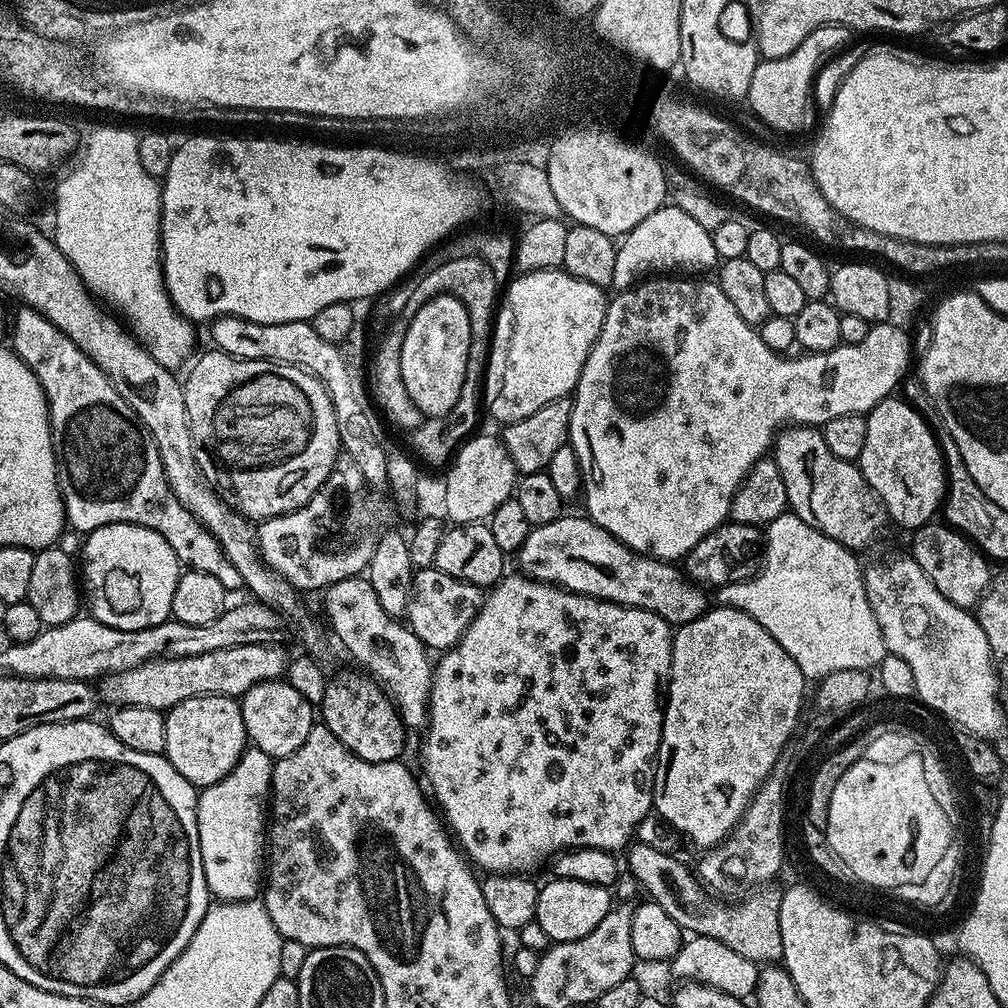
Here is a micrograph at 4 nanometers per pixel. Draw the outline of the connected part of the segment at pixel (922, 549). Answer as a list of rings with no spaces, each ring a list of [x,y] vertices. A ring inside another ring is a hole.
[[[929,522],[921,528],[915,529],[910,555],[912,559],[922,566],[922,570],[938,586],[938,590],[950,602],[954,602],[960,608],[969,610],[979,605],[981,596],[988,591],[990,583],[989,561],[983,552],[977,550],[972,541],[961,536],[954,528],[949,528],[947,523]]]

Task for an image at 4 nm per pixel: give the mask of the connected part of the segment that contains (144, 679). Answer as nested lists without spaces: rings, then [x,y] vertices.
[[[243,644],[229,648],[215,648],[193,656],[165,656],[147,660],[125,672],[111,673],[103,681],[104,692],[113,700],[113,705],[150,706],[167,710],[186,698],[195,696],[243,696],[250,686],[258,682],[278,680],[285,675],[290,656],[275,644]]]

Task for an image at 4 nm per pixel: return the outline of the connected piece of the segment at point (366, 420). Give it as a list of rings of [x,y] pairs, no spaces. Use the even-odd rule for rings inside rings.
[[[219,316],[211,321],[212,340],[217,349],[239,360],[279,360],[282,364],[302,367],[324,383],[336,408],[336,421],[343,451],[357,464],[364,476],[365,485],[380,490],[387,485],[386,456],[382,417],[374,407],[374,401],[366,391],[366,384],[352,373],[348,360],[343,356],[341,345],[331,344],[318,334],[315,323],[306,320],[259,324],[245,316]]]

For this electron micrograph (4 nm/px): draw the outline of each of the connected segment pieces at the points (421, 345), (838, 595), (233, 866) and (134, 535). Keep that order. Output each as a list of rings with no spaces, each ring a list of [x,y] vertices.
[[[445,294],[435,296],[427,300],[424,305],[414,314],[412,320],[407,321],[404,329],[404,341],[402,342],[402,382],[406,386],[406,394],[414,402],[414,406],[428,418],[439,418],[445,416],[458,402],[462,394],[462,382],[466,378],[466,366],[470,354],[470,342],[474,335],[474,316],[470,313],[469,305],[456,296]]]
[[[789,510],[766,526],[764,532],[764,564],[756,576],[744,581],[732,581],[720,589],[723,605],[748,613],[771,634],[796,662],[807,679],[820,680],[830,673],[844,669],[877,667],[888,654],[881,627],[869,604],[865,590],[864,570],[851,549],[827,538],[816,527],[803,522]]]
[[[249,747],[230,774],[199,793],[198,838],[206,886],[217,901],[255,900],[262,892],[262,857],[266,852],[266,805],[272,790],[273,757]]]
[[[107,524],[87,533],[82,544],[83,556],[82,580],[86,585],[87,603],[88,600],[92,603],[92,619],[106,626],[114,626],[118,630],[142,630],[163,624],[172,616],[174,590],[180,581],[182,565],[166,538],[162,538],[162,534],[143,528],[141,524]]]

